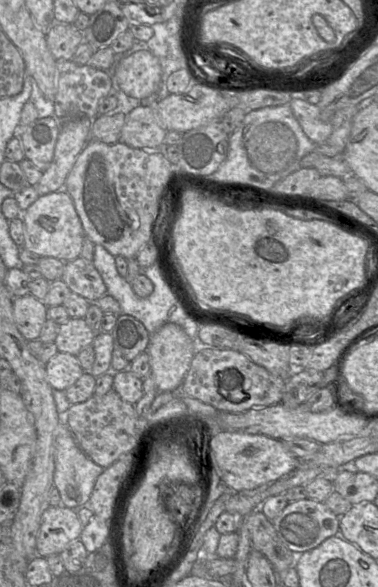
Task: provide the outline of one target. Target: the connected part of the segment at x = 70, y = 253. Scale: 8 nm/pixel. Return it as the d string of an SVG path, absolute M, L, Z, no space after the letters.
M65 189L40 195L22 213L21 218L25 230L23 248L26 250L41 257L54 257L63 261L71 261L80 257L85 232L74 201Z

